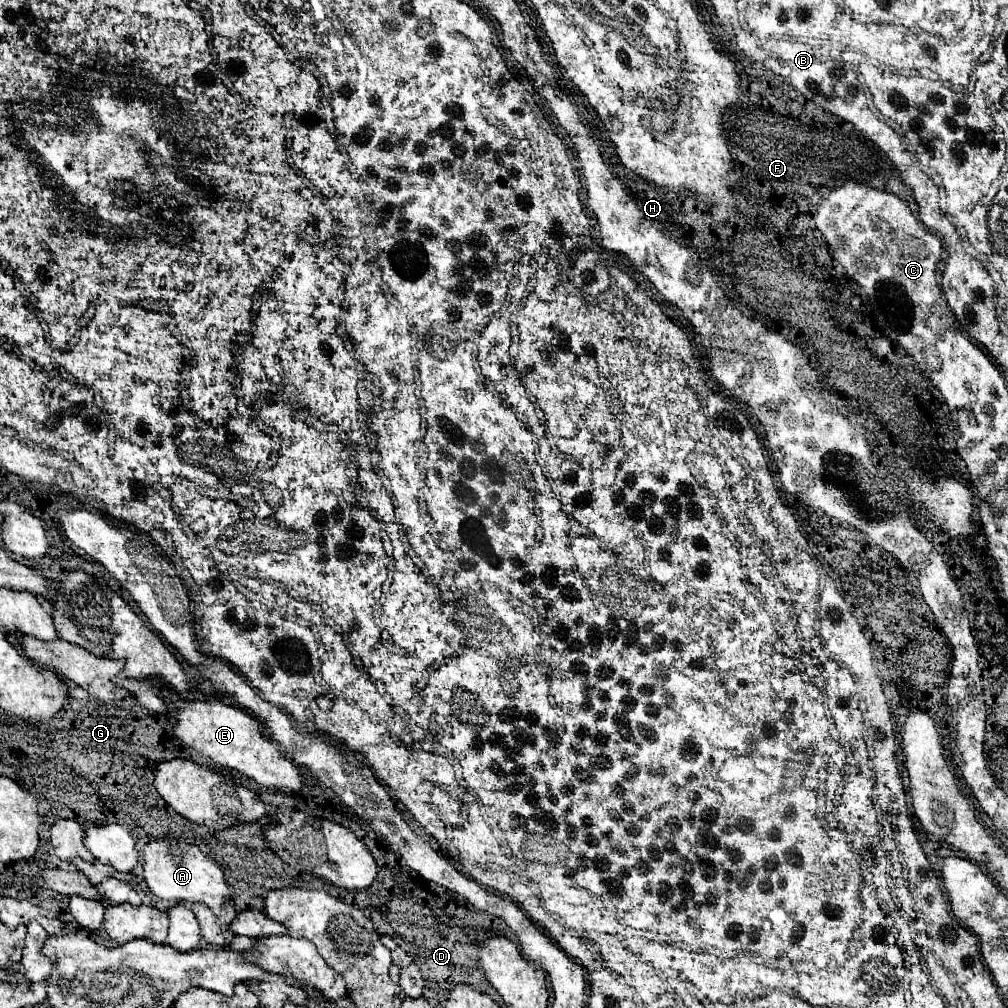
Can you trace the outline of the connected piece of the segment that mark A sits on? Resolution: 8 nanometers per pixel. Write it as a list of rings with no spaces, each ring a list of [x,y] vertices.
[[[157,839],[143,847],[143,877],[153,895],[163,901],[175,901],[185,905],[203,903],[219,915],[225,901],[231,901],[231,887],[225,879],[223,867],[203,853],[197,845],[181,845],[177,841]]]

